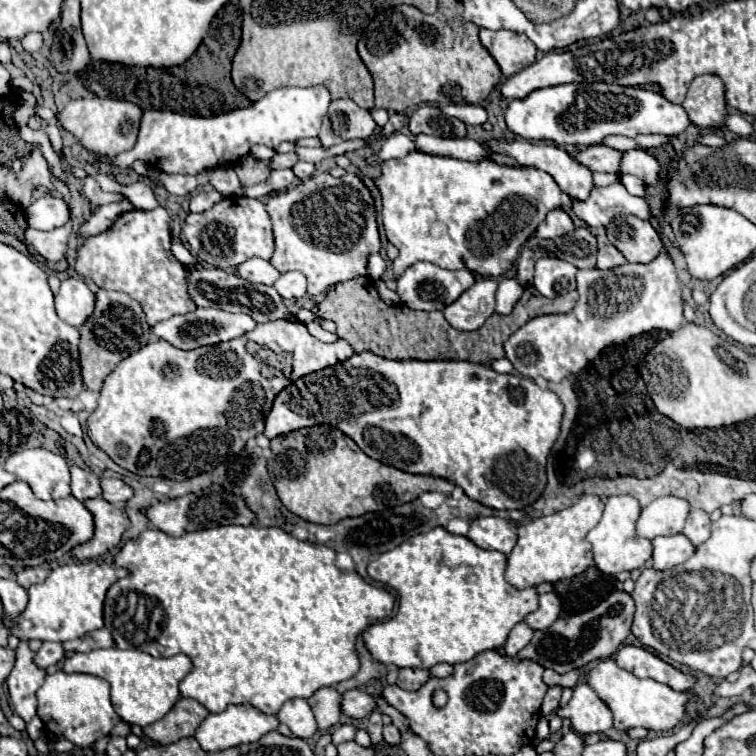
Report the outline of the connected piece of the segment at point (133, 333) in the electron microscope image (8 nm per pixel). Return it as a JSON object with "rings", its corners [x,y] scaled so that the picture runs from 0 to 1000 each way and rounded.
{"rings":[[[131,385],[123,417],[107,430],[104,448],[104,483],[107,499],[115,517],[131,517],[136,501],[152,488],[152,483],[187,462],[197,451],[200,433],[192,425],[192,414],[181,398],[176,398],[168,388],[157,385]]]}

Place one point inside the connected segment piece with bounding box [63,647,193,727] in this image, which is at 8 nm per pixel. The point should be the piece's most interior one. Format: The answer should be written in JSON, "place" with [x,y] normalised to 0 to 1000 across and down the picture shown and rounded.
{"place":[189,910]}

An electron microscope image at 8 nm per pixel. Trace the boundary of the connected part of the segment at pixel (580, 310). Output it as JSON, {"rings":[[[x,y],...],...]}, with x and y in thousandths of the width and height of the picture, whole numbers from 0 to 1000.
{"rings":[[[877,332],[872,335],[864,345],[853,351],[821,351],[813,356],[766,356],[763,361],[763,385],[766,385],[766,398],[761,409],[750,417],[716,417],[694,427],[689,435],[684,435],[668,459],[668,472],[679,480],[679,485],[692,496],[708,501],[716,496],[724,504],[742,504],[750,499],[750,493],[761,496],[766,493],[779,478],[784,478],[795,462],[803,456],[816,456],[827,454],[835,446],[843,446],[848,440],[864,438],[864,435],[880,435],[880,438],[893,438],[903,430],[903,396],[901,396],[901,377],[896,369],[893,351],[888,340]]]}

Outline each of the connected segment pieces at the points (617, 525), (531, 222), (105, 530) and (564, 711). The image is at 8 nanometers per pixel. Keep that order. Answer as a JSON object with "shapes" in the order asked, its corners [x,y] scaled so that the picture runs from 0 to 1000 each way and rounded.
{"shapes":[[[[813,655],[800,660],[800,676],[790,697],[784,697],[776,708],[776,716],[784,721],[787,747],[800,761],[816,761],[821,755],[837,755],[851,750],[864,734],[864,718],[848,708],[843,708],[840,692],[848,681],[848,668],[840,657],[832,655]]],[[[552,197],[538,208],[509,213],[504,231],[493,239],[504,255],[509,313],[528,329],[528,340],[517,351],[522,366],[552,345],[573,345],[597,358],[620,356],[639,366],[660,366],[731,276],[758,279],[776,300],[800,300],[813,284],[829,282],[845,290],[861,287],[853,263],[832,258],[821,242],[784,247],[779,263],[763,266],[745,255],[729,231],[708,221],[671,221],[649,210],[623,216]]],[[[136,657],[115,660],[112,671],[126,684],[126,708],[112,721],[104,721],[97,726],[97,734],[107,742],[128,739],[136,731],[147,729],[149,724],[157,724],[165,700],[171,700],[171,694],[173,694],[168,676],[157,668],[147,668]]],[[[766,903],[758,911],[755,927],[739,938],[739,946],[753,951],[763,970],[798,970],[811,962],[808,938],[779,911],[776,903]]]]}

